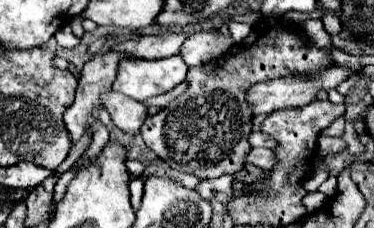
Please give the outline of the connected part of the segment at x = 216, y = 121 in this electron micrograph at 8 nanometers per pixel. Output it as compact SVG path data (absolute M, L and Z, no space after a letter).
M263 18L259 24L253 26L251 34L241 42L235 44L227 54L223 54L217 60L211 60L203 66L189 68L187 74L187 92L181 94L177 100L173 100L167 108L163 108L155 116L147 116L145 124L141 126L141 136L145 144L173 170L181 170L187 174L193 174L201 180L205 178L219 178L223 174L235 174L245 164L245 154L251 150L247 138L251 134L251 108L245 102L245 90L251 88L257 82L273 80L279 76L289 74L319 74L331 66L329 56L319 50L299 28L291 26L283 18Z

